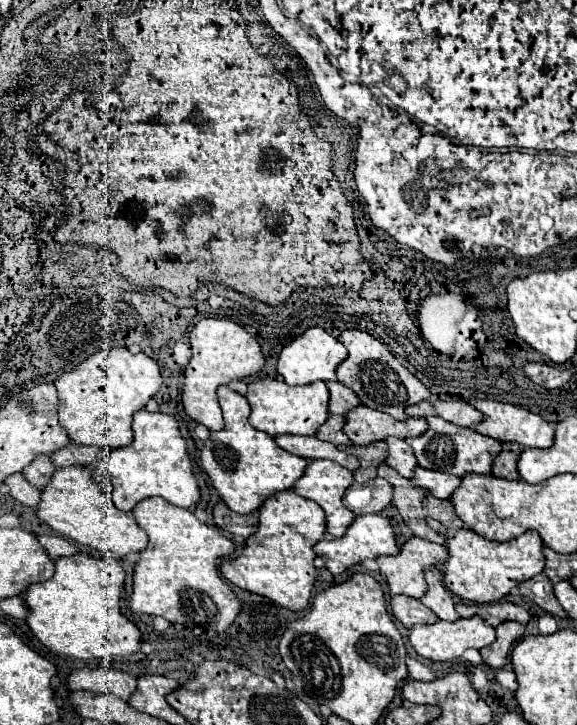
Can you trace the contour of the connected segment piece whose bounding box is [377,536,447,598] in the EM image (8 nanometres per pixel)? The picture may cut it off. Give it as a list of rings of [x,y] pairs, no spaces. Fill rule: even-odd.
[[[409,538],[399,546],[399,552],[393,556],[377,556],[377,564],[381,574],[385,576],[385,582],[389,586],[389,594],[405,594],[411,598],[421,598],[425,594],[425,578],[423,578],[423,568],[437,566],[447,558],[447,550],[441,544],[433,544],[423,538]]]

